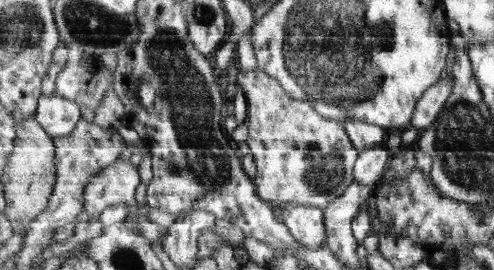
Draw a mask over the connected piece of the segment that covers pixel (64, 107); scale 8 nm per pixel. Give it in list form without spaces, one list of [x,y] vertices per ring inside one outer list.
[[[58,94],[42,96],[35,116],[47,133],[55,139],[74,132],[81,121],[80,108],[77,102]]]

